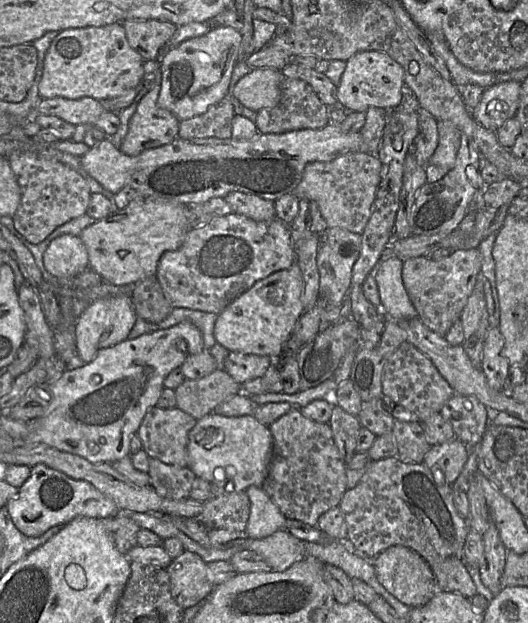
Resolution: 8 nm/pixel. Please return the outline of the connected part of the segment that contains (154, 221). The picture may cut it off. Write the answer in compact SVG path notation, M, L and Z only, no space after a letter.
M144 198L137 204L116 209L85 228L79 237L87 249L91 269L113 285L133 286L146 277L156 275L162 255L180 248L189 230L186 204Z

